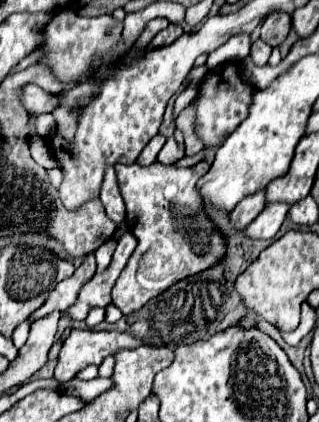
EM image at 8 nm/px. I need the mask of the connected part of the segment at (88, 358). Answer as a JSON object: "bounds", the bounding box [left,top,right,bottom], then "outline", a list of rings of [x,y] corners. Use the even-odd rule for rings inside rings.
{"bounds":[56,330,140,380],"outline":[[[72,330],[66,338],[58,366],[56,366],[56,380],[70,380],[82,368],[90,364],[100,364],[106,356],[114,354],[120,348],[136,348],[140,346],[138,338],[132,338],[126,332],[96,332],[96,330]]]}

